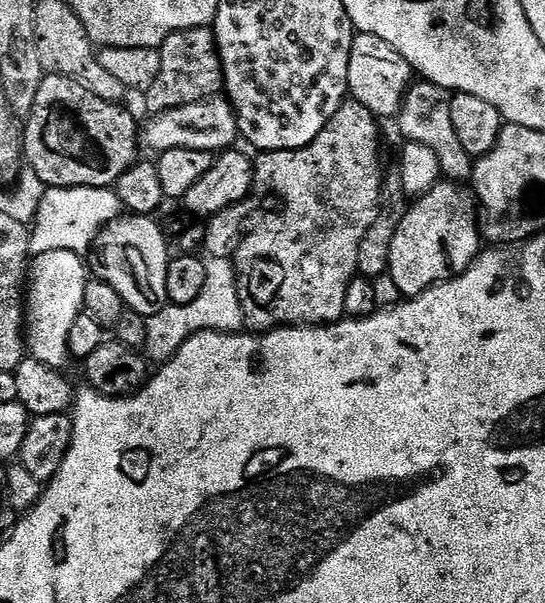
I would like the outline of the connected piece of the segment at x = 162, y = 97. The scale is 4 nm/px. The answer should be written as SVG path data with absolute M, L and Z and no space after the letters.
M210 27L190 28L169 34L169 38L165 38L165 42L160 44L158 49L161 70L157 70L157 78L153 78L151 85L145 89L148 113L173 110L177 106L189 106L193 102L216 95L223 88L223 67L219 61L219 47L215 45L215 33Z

